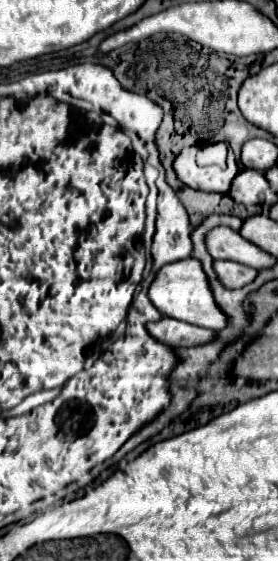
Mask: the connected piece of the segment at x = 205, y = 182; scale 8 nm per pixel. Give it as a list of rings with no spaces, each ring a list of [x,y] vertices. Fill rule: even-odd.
[[[186,147],[180,151],[176,157],[176,175],[182,183],[186,183],[192,189],[200,191],[218,191],[218,193],[228,193],[232,179],[238,173],[236,161],[232,159],[232,153],[228,153],[228,167],[220,169],[216,165],[212,167],[200,167],[196,163],[196,151],[198,147]]]

